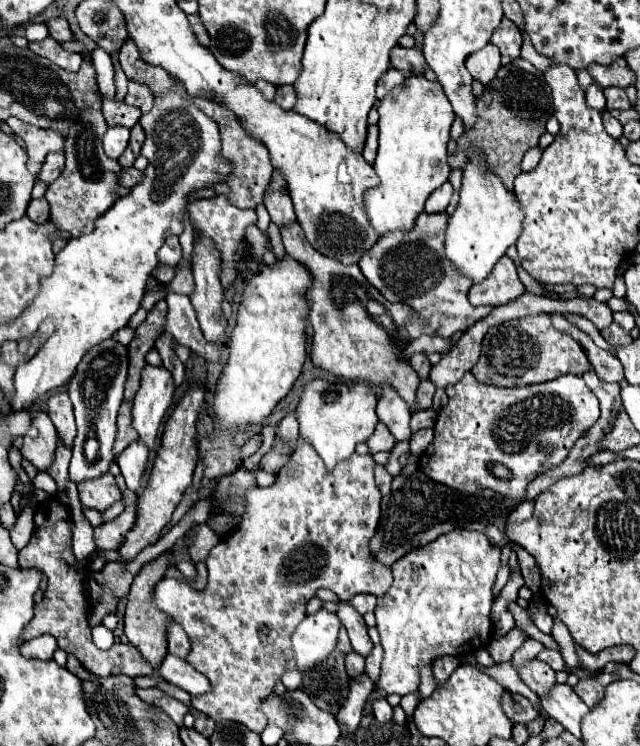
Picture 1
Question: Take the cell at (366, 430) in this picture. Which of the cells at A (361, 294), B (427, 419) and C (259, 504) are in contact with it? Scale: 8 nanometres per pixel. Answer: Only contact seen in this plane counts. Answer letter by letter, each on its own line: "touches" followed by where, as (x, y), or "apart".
A: touches (357, 381)
B: apart
C: touches (322, 458)

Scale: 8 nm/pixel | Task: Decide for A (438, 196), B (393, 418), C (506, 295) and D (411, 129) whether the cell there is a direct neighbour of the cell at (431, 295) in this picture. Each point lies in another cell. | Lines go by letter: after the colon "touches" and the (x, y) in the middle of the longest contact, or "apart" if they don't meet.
A: touches (434, 212)
B: apart
C: touches (472, 303)
D: touches (401, 230)

